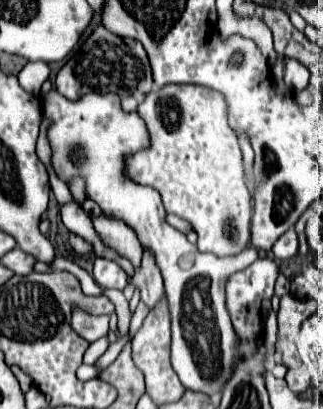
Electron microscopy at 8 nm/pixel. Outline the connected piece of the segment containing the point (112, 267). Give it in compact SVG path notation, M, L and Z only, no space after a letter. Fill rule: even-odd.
M95 257L95 269L93 277L103 289L125 289L125 271L121 265L109 259L99 259Z

